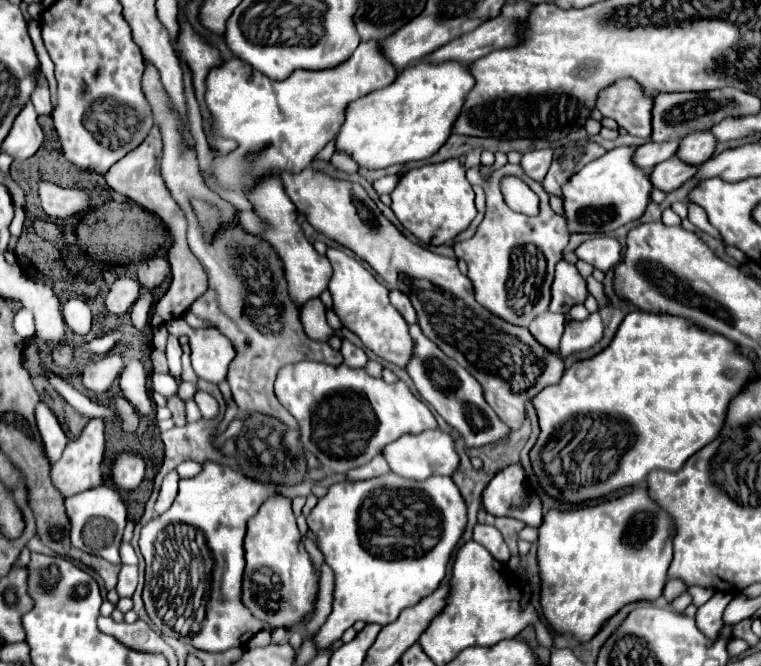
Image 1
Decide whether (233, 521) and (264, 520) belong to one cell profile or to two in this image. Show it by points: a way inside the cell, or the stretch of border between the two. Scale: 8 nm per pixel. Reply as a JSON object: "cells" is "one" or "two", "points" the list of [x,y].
{"cells":"two","points":[[242,601],[241,585],[243,584],[245,570],[245,552],[243,547],[247,523],[252,516],[258,513],[260,506],[274,492]]}

